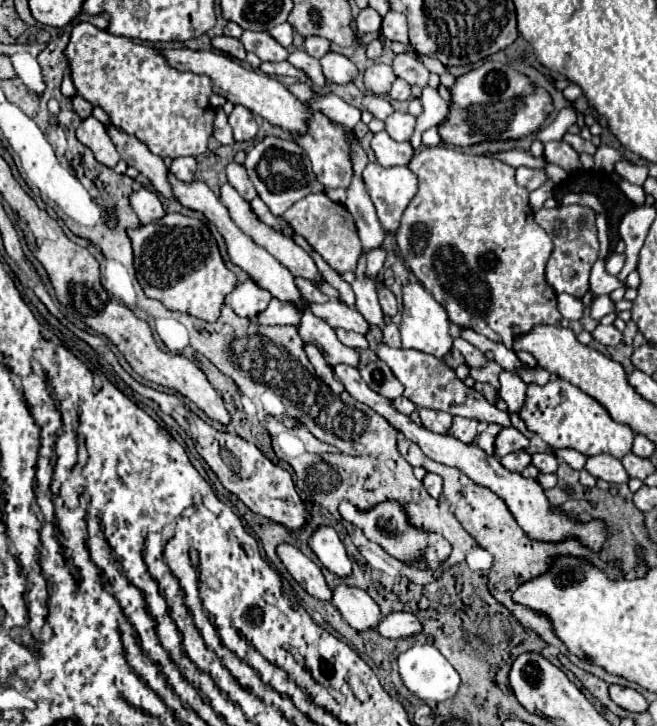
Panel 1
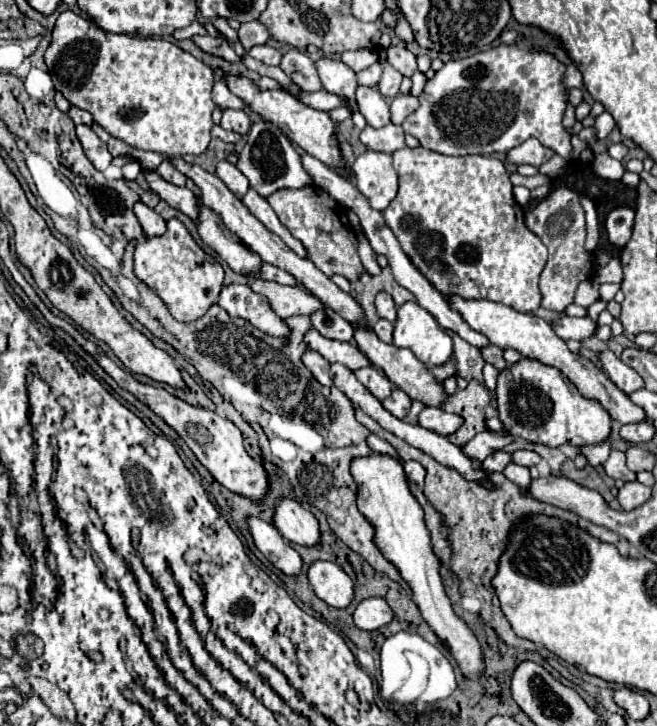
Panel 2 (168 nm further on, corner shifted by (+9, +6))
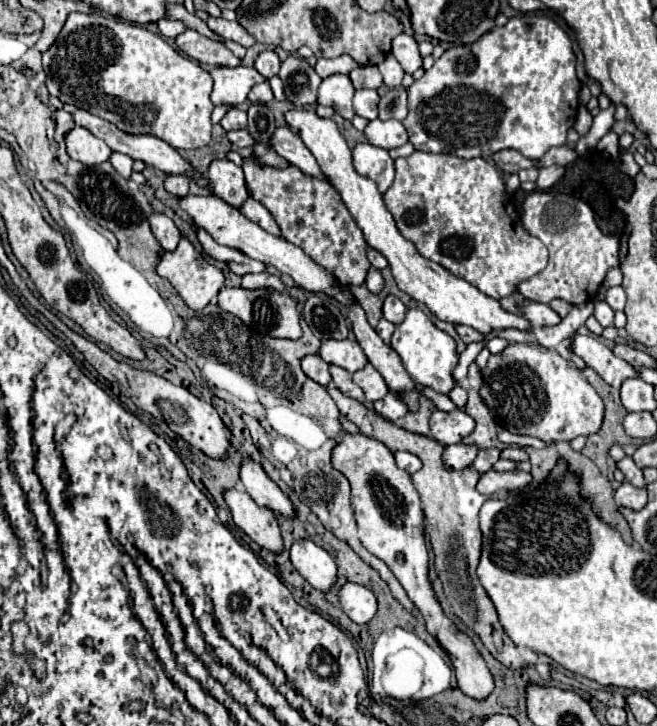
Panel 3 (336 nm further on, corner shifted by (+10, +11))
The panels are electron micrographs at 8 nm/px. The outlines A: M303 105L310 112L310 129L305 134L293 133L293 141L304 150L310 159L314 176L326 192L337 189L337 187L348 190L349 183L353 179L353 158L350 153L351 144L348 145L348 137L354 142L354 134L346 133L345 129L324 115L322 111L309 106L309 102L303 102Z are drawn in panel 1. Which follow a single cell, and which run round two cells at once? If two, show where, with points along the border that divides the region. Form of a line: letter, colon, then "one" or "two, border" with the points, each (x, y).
A: one

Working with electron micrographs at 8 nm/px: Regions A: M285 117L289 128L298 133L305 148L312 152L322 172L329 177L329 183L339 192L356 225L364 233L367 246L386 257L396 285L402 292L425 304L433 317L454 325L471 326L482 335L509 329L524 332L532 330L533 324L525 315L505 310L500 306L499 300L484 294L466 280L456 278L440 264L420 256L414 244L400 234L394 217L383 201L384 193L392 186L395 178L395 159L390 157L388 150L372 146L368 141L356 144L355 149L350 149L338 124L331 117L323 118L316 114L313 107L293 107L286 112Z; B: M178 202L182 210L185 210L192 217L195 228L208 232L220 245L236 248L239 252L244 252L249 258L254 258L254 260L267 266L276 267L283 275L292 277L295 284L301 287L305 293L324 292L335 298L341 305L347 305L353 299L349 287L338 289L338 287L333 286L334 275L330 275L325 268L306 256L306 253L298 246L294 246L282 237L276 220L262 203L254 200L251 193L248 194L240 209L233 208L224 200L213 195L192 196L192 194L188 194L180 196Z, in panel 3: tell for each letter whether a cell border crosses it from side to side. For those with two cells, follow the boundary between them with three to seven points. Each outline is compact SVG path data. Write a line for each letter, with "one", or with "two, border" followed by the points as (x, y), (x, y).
A: two, border (352, 149), (353, 167), (361, 175), (369, 177), (383, 194)
B: two, border (238, 210), (270, 234), (281, 237)

